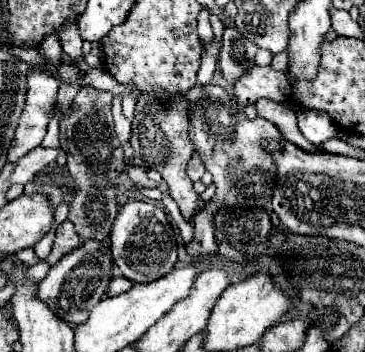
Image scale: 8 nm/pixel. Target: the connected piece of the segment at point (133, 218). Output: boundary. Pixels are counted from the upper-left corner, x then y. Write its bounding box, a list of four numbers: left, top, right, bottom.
[110,201,176,283]

